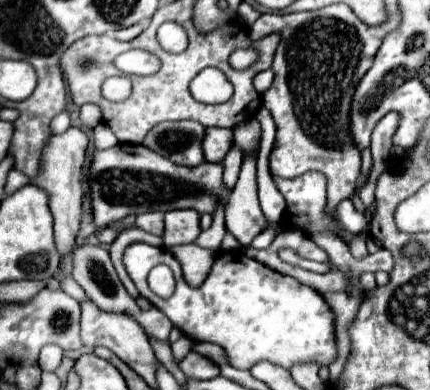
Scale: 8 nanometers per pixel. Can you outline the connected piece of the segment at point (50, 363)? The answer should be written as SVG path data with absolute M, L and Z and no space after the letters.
M53 344L45 346L45 348L41 350L41 356L39 356L39 366L41 366L43 370L53 372L53 370L61 364L61 354L63 354L63 350L61 350L59 346L53 346Z

